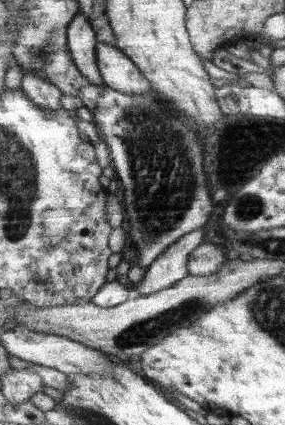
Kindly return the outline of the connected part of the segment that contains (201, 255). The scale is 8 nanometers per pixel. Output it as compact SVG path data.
M213 243L199 245L191 254L188 263L190 275L215 275L219 269L223 269L223 264L229 255L224 248Z

